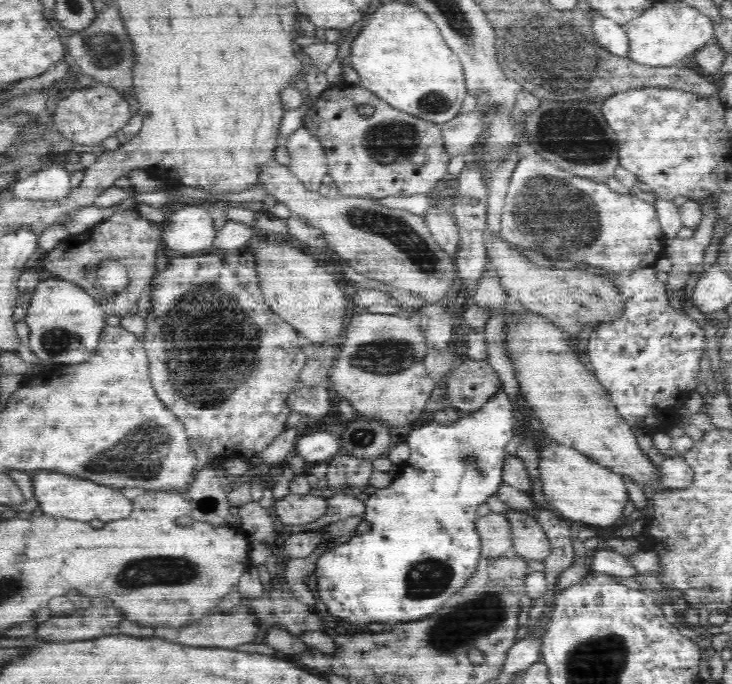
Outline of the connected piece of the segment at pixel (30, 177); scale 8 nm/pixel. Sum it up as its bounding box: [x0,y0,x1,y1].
[12,164,72,200]

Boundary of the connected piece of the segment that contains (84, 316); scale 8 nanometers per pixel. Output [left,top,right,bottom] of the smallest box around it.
[24,274,106,364]

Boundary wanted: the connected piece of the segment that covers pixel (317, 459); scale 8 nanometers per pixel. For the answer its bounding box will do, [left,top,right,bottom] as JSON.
[292,431,340,467]

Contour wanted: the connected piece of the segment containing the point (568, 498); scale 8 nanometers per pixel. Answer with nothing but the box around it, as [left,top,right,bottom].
[538,443,630,528]

